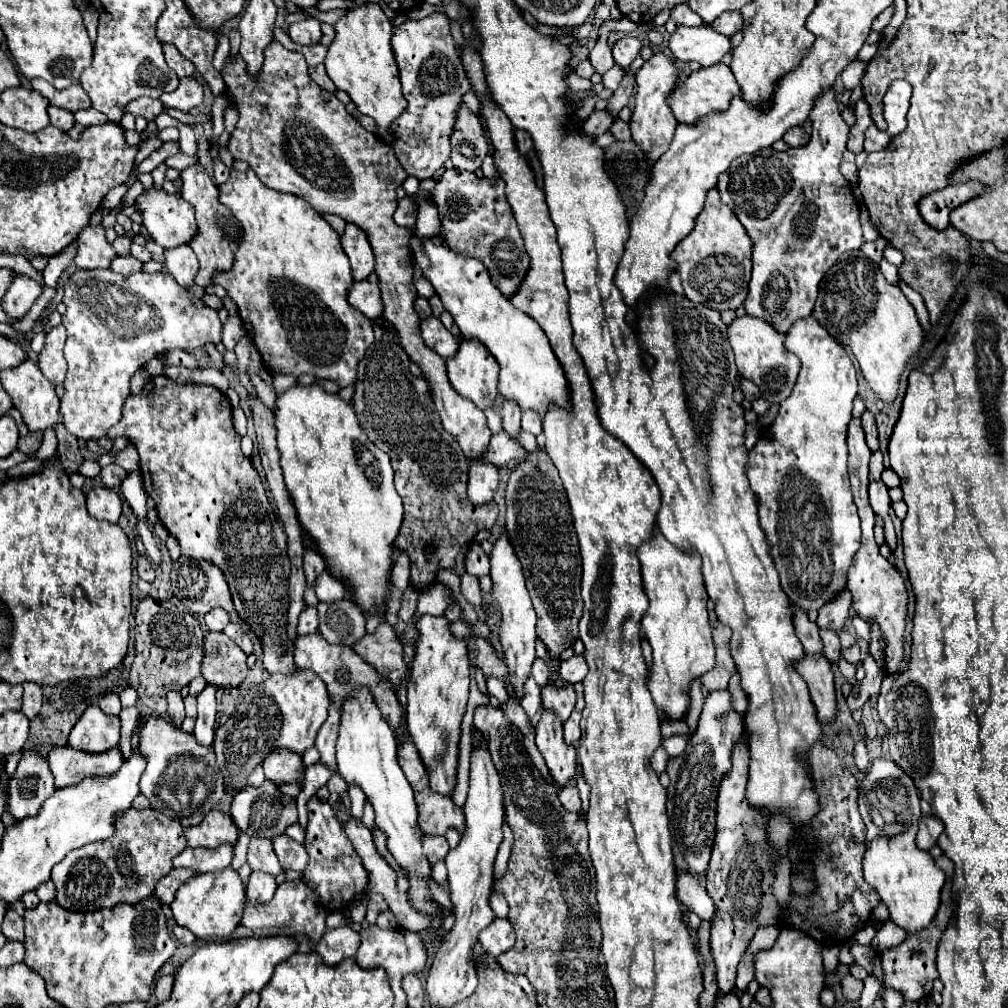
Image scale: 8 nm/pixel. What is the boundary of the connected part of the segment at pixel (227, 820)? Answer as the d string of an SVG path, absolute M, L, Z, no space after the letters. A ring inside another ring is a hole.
M211 810L201 824L187 828L185 836L191 848L217 848L221 844L235 844L239 828L233 824L229 814Z

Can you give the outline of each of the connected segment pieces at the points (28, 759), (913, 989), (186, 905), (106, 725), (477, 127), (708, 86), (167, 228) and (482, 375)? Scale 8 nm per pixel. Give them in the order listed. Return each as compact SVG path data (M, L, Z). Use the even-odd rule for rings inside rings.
M23 752L23 758L11 778L9 810L17 820L39 812L41 804L55 792L53 776L45 756Z
M941 856L935 860L935 864L947 874L947 882L943 886L943 896L941 896L941 906L937 910L937 916L933 920L933 924L929 924L927 930L917 932L917 934L907 934L907 940L903 944L899 944L897 948L889 948L885 952L881 952L881 962L883 962L883 970L885 970L885 986L887 988L895 988L899 990L905 1000L921 1000L927 998L931 994L933 988L933 980L937 978L937 944L953 916L955 904L953 904L953 896L951 896L951 878L953 878L953 862L947 856Z
M231 866L221 872L207 872L189 878L175 894L171 910L179 926L189 928L197 938L223 938L229 936L241 922L245 908L245 884L237 870Z
M89 706L73 726L69 734L69 746L83 752L107 752L119 744L119 730L121 730L121 722L117 716L105 714L99 706Z
M461 104L459 108L455 130L451 136L451 148L451 162L457 164L459 170L471 172L477 172L481 168L481 162L489 152L489 138L483 122L465 104Z
M719 62L715 66L699 68L697 72L691 72L691 76L685 82L681 82L677 86L677 90L673 90L673 94L669 98L669 104L671 104L673 114L679 122L695 124L699 118L703 118L709 112L725 110L727 104L733 100L733 96L739 96L739 94L741 94L741 90L739 90L739 84L735 82L735 76L733 76L731 68L725 66L723 62Z
M151 188L137 198L135 206L141 206L143 226L163 250L179 248L181 244L189 246L197 236L195 208L181 196Z
M461 340L459 352L447 360L453 390L469 398L479 410L493 408L497 398L497 362L477 340Z

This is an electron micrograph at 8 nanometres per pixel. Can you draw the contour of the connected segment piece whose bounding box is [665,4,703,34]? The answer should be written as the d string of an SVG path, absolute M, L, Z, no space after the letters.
M679 4L679 6L673 8L671 18L669 18L669 22L665 24L665 30L667 30L669 34L673 34L679 26L703 26L703 20L701 20L695 12L691 12L685 4Z

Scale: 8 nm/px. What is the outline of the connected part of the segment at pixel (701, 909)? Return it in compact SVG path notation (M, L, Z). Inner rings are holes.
M681 874L677 878L677 896L681 898L681 902L695 912L701 920L713 922L713 918L717 918L717 906L713 904L713 898L709 896L709 892L697 882L697 878L693 874Z

